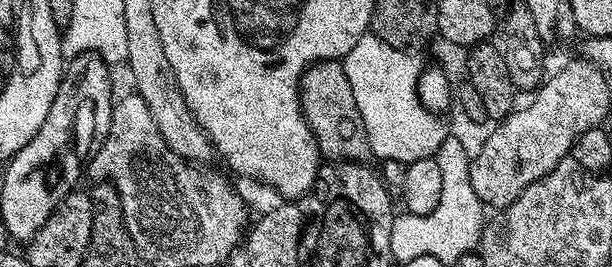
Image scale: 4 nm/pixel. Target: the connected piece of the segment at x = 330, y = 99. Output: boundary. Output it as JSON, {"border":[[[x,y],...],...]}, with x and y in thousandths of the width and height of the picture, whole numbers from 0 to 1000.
{"border":[[[533,221],[497,258],[489,307],[489,390],[505,483],[515,502],[521,577],[529,599],[551,610],[600,610],[608,592],[603,498],[596,498],[596,453],[590,453],[583,378],[577,378],[577,333],[570,318],[570,288],[564,288],[564,258],[556,225]]]}

